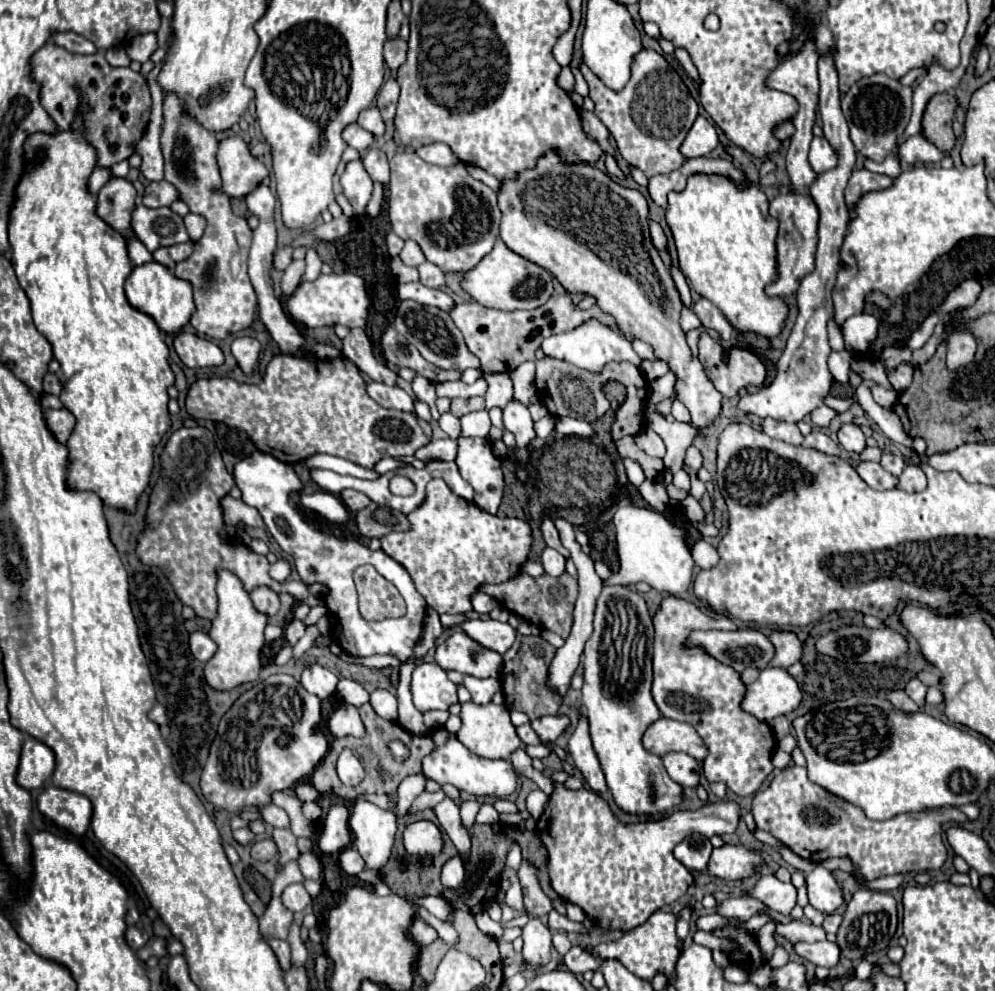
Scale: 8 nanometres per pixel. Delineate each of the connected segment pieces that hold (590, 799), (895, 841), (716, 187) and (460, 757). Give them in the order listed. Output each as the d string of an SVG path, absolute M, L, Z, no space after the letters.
M554 783L554 793L550 795L548 807L538 821L536 833L542 839L544 847L548 849L548 873L552 879L554 891L572 905L578 905L586 911L590 919L596 919L598 925L608 931L628 931L634 929L658 911L660 907L674 903L680 899L688 887L692 885L690 871L674 857L674 847L690 837L690 835L726 835L734 833L740 821L740 805L736 801L718 801L704 805L696 811L676 811L668 819L660 821L640 821L636 825L622 825L606 805L600 795L592 795L592 791L580 789L570 791L562 783Z
M798 765L780 771L764 791L754 795L752 815L760 829L770 831L802 859L822 863L826 859L846 857L868 881L894 873L940 869L948 857L942 827L946 823L968 823L968 817L954 807L942 807L920 815L898 815L888 821L872 821L860 807L812 783L806 767Z
M692 175L688 185L682 193L668 195L668 209L666 221L674 235L680 271L684 273L686 281L690 281L692 289L712 301L722 315L732 323L736 333L756 333L766 339L778 337L784 329L784 321L788 317L788 305L782 297L768 297L764 287L778 279L776 269L776 233L778 223L768 215L768 199L756 187L738 189L730 179L720 175Z
M436 729L432 735L432 741L436 743L436 749L424 757L422 767L424 775L434 779L440 785L454 785L456 789L474 795L474 797L508 797L516 791L518 787L518 775L514 771L514 765L506 759L482 759L474 753L470 753L458 739L456 735Z

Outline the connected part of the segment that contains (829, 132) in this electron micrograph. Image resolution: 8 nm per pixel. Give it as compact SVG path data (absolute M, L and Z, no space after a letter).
M830 53L822 55L818 61L818 77L820 77L820 117L822 117L822 129L824 137L836 147L840 159L838 165L830 171L824 171L816 177L814 185L810 187L812 199L816 199L816 205L820 209L820 223L818 223L818 249L816 249L816 269L806 275L800 281L796 299L798 299L798 319L792 329L792 335L788 339L788 345L778 361L778 375L768 387L762 387L758 393L750 393L740 397L738 407L744 413L758 415L762 419L774 417L780 421L794 421L798 423L804 415L812 413L816 407L824 405L824 397L830 395L832 375L828 371L828 355L830 355L830 343L828 343L828 321L834 317L834 305L832 305L832 287L836 283L838 263L840 263L840 245L844 241L844 235L848 231L848 209L844 203L844 189L850 179L856 151L852 147L850 135L848 135L848 123L840 109L840 93L838 93L838 73L834 65L834 57Z

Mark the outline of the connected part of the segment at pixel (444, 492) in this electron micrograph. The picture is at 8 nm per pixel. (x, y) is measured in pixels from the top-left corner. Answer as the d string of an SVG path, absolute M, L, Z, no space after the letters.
M432 479L428 483L426 501L408 515L408 521L410 521L410 531L388 533L386 537L380 539L382 551L406 567L406 571L412 575L416 583L416 589L426 599L428 607L432 607L440 615L442 613L456 615L456 613L472 611L470 597L478 591L480 585L504 583L516 577L522 565L528 561L528 551L532 545L532 531L526 521L516 519L516 517L502 519L498 515L486 513L480 507L476 507L472 501L456 497L442 479Z

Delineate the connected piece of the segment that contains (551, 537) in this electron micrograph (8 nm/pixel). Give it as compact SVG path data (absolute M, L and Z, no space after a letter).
M544 519L542 521L542 533L544 533L544 539L546 539L546 545L548 547L560 551L564 557L570 557L570 553L560 543L560 535L558 535L558 529L556 529L556 525L554 525L552 519Z

